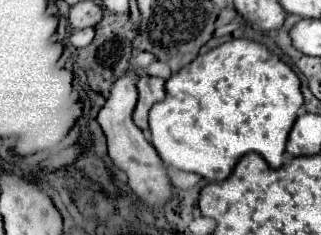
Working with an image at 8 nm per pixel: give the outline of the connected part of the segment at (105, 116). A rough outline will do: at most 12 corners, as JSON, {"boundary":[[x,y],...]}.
{"boundary":[[128,68],[98,112],[112,162],[150,208],[172,182],[132,122],[138,74]]}

